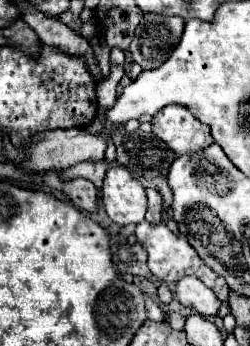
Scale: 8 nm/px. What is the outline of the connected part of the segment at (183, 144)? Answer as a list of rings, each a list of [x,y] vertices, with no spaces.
[[[168,105],[156,113],[152,117],[152,131],[176,155],[194,153],[214,143],[210,129],[178,105]]]

